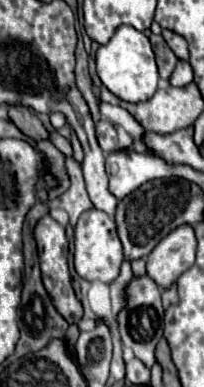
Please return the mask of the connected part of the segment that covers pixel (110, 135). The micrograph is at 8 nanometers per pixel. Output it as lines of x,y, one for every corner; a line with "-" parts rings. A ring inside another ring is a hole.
99,121
95,129
97,129
97,141
99,141
103,153
115,151
117,149
117,131
115,131
115,127
107,121

